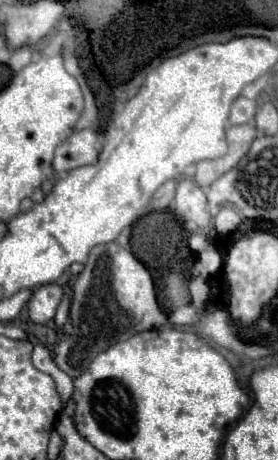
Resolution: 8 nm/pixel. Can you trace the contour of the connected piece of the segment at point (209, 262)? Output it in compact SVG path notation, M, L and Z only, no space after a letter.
M208 248L206 252L200 254L198 262L194 264L194 274L208 278L208 276L212 276L220 268L220 264L222 264L220 254L214 248Z

